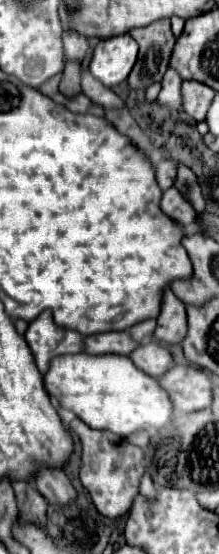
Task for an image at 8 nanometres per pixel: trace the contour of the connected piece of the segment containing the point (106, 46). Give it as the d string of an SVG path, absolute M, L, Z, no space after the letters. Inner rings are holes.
M129 34L101 40L93 50L89 70L107 88L113 88L127 80L137 60L137 50L137 42Z

